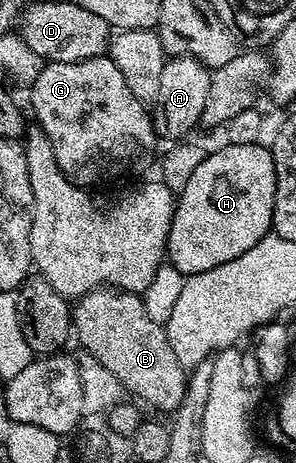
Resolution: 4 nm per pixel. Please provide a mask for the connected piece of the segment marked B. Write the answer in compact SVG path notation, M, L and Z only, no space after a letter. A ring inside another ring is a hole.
M100 287L78 298L73 305L73 333L77 341L79 337L80 343L83 344L82 348L95 356L102 367L108 368L120 380L130 396L140 397L135 399L144 406L152 405L153 408L170 414L182 405L183 398L187 395L188 370L184 369L177 355L173 355L166 328L160 322L154 321L149 311L145 311L140 294L129 293L118 287Z

